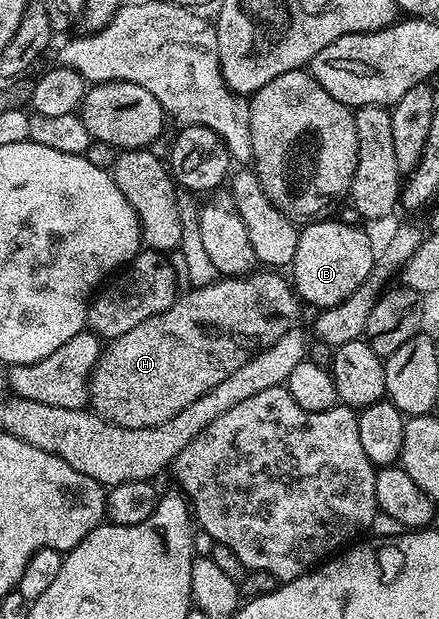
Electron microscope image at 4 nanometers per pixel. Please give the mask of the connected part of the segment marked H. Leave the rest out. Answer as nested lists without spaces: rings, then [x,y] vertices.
[[[252,271],[241,277],[224,277],[220,276],[214,282],[207,286],[199,288],[188,288],[188,293],[176,296],[173,304],[165,311],[161,311],[157,315],[153,315],[149,319],[145,319],[141,323],[137,323],[133,327],[133,331],[125,331],[125,335],[114,338],[110,342],[111,345],[102,350],[99,355],[99,362],[95,365],[95,370],[91,372],[91,383],[89,386],[89,405],[94,412],[100,417],[105,418],[109,423],[113,423],[117,427],[125,428],[153,428],[165,420],[171,419],[173,415],[177,415],[179,411],[193,403],[195,399],[205,395],[211,388],[221,383],[223,379],[229,377],[236,371],[237,367],[245,364],[255,353],[261,352],[265,348],[269,348],[271,344],[277,343],[281,339],[281,335],[285,335],[287,329],[294,326],[299,321],[299,303],[301,297],[293,288],[292,282],[286,276],[283,277],[279,271]]]

